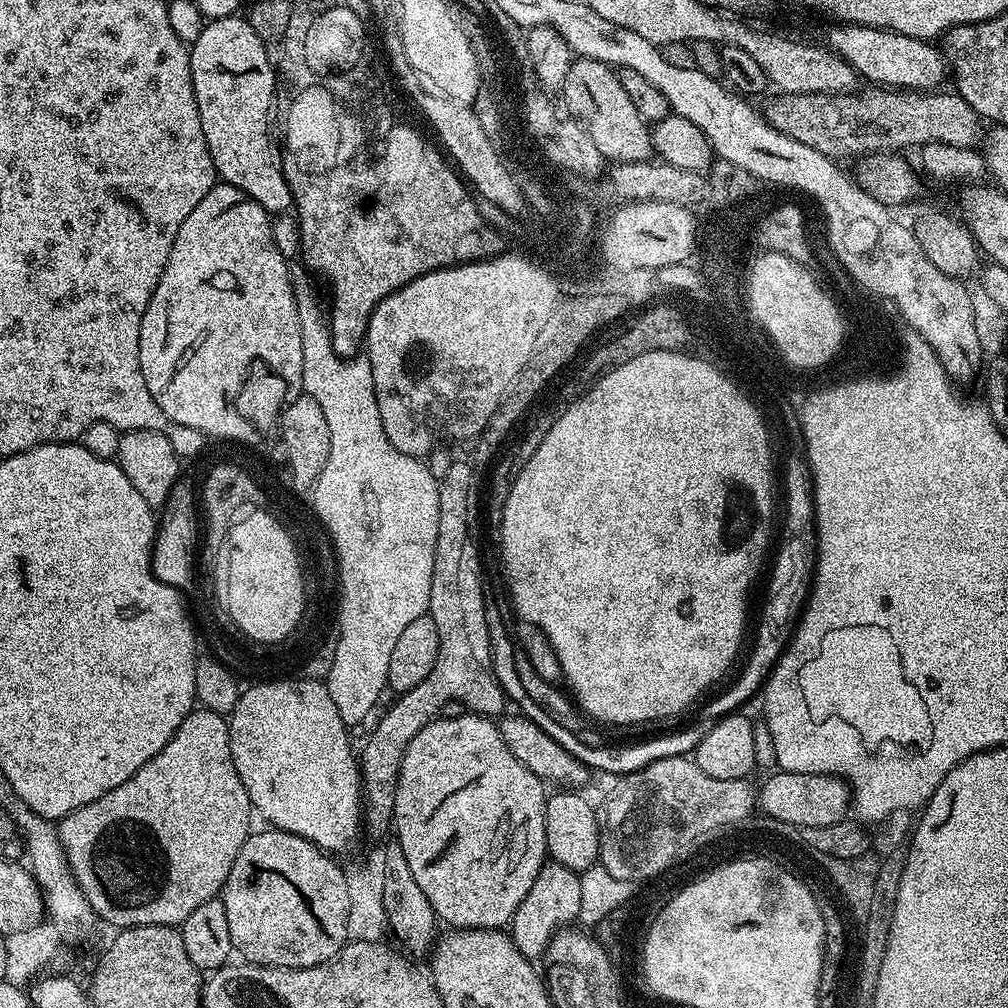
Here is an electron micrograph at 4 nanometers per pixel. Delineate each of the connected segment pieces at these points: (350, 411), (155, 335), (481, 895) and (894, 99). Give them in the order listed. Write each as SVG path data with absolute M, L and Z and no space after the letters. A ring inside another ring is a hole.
M293 267L290 275L302 330L302 382L304 392L316 400L318 406L322 406L326 426L330 426L330 458L326 458L322 474L318 474L316 483L310 489L311 511L317 521L330 514L340 514L340 528L329 530L327 535L338 561L338 586L342 590L338 600L338 621L342 624L342 638L335 667L327 676L326 683L334 706L338 706L340 700L338 714L342 722L345 726L353 726L362 723L371 714L372 707L380 700L380 691L388 688L390 650L398 634L402 634L402 630L406 630L414 618L427 613L438 542L440 486L423 459L402 454L392 445L390 438L386 438L386 430L382 430L382 418L378 414L372 367L367 355L345 358L334 354L329 321L325 313L324 316L320 313L312 297L309 273L300 268Z
M218 182L190 210L186 222L182 222L178 229L178 238L174 238L174 246L170 250L170 258L166 262L166 270L162 270L162 278L158 278L158 286L150 298L150 306L146 306L146 314L142 314L142 330L138 338L138 358L142 366L142 378L146 378L146 390L150 390L150 398L158 402L158 406L168 416L173 424L190 426L190 430L199 432L221 432L222 426L222 378L220 378L220 366L224 364L224 340L238 340L238 336L256 336L258 332L264 332L270 322L270 306L264 306L264 228L272 228L272 220L269 212L254 198L250 198L242 190L238 190L229 184Z
M465 714L462 718L450 718L449 720L437 718L421 730L410 742L406 754L402 758L402 770L398 774L398 786L394 798L394 810L392 819L394 821L395 839L401 844L402 853L406 856L407 865L418 882L426 898L429 899L437 917L444 920L453 929L461 928L495 928L503 929L511 925L512 916L522 906L522 898L530 894L530 886L534 886L534 878L538 878L538 870L546 863L548 856L548 843L546 842L546 814L544 806L546 803L545 781L535 776L510 752L503 741L499 727L489 717L479 714Z
M868 86L857 92L834 94L785 92L776 94L776 97L769 102L766 119L782 134L802 142L802 146L810 146L823 156L833 158L841 158L840 156L860 158L865 154L884 154L889 150L904 150L900 148L913 147L912 149L915 149L921 144L930 142L942 142L946 146L975 149L982 140L982 128L980 132L982 117L959 94L944 91Z

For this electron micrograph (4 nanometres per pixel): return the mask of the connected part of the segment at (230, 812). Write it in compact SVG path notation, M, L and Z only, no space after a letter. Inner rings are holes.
M193 710L182 722L182 726L174 730L170 742L166 742L166 746L162 746L162 750L158 750L158 754L154 754L150 762L146 762L135 774L126 778L122 786L114 786L114 790L102 794L102 798L94 798L94 802L86 802L86 806L66 814L58 822L62 850L68 859L72 876L78 882L84 897L90 902L92 911L103 923L105 920L108 924L117 924L115 927L120 930L137 928L140 924L180 926L189 914L198 910L198 906L202 906L202 902L215 900L223 893L224 883L230 874L230 866L234 866L234 858L238 858L238 850L242 850L242 846L248 841L250 835L248 823L251 822L252 816L254 817L254 809L246 794L246 786L242 786L242 778L238 778L238 770L234 766L234 758L230 750L230 730L225 724L219 724L219 717L217 712Z

